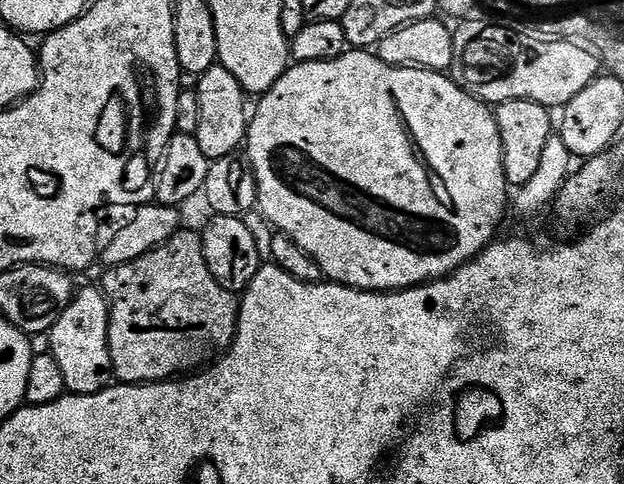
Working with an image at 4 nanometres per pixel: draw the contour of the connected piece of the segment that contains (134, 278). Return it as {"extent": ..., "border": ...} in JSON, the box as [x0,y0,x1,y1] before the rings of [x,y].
{"extent":[102,230,240,384],"border":[[[181,230],[175,232],[162,246],[158,246],[153,252],[146,253],[142,258],[134,262],[120,264],[117,268],[108,268],[105,271],[102,291],[108,299],[108,345],[110,346],[110,358],[112,359],[112,375],[122,384],[158,384],[173,378],[183,377],[185,374],[195,373],[213,361],[224,355],[229,346],[236,341],[236,325],[240,322],[240,300],[237,293],[227,292],[210,274],[210,266],[206,266],[206,258],[200,241],[201,233]]]}

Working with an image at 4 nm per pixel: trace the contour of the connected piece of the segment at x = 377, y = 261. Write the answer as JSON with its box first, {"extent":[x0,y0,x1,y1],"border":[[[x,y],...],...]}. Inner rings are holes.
{"extent":[246,50,510,292],"border":[[[349,50],[343,56],[334,58],[330,62],[306,62],[305,64],[293,63],[274,82],[274,86],[269,92],[263,93],[259,97],[260,105],[255,105],[254,111],[250,116],[248,134],[246,137],[246,152],[248,148],[247,163],[250,165],[254,178],[256,179],[256,203],[258,211],[265,217],[271,227],[277,233],[289,236],[295,244],[324,271],[325,277],[331,283],[345,284],[348,288],[360,288],[364,292],[401,292],[403,288],[416,288],[420,284],[431,284],[433,280],[442,280],[446,276],[458,271],[464,264],[468,264],[474,257],[483,252],[489,244],[497,239],[496,231],[500,228],[500,223],[504,220],[504,211],[510,208],[510,185],[504,173],[504,163],[502,162],[502,134],[498,134],[498,122],[496,121],[495,111],[489,105],[483,104],[481,100],[476,100],[464,88],[461,88],[451,75],[443,72],[431,72],[425,68],[395,68],[386,62],[382,62],[379,55],[373,54],[368,50]]]}

